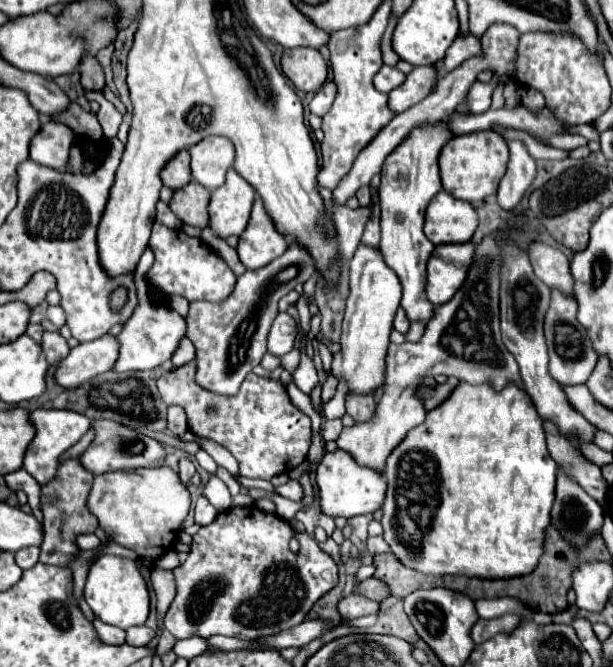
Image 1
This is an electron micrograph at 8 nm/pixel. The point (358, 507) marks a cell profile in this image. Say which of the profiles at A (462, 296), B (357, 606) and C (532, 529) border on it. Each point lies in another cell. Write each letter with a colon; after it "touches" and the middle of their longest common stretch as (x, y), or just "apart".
A: touches (357, 462)
B: apart
C: touches (385, 490)

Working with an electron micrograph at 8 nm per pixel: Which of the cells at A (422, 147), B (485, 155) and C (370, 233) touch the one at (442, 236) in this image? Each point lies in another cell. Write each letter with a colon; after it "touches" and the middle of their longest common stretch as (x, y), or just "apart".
A: touches (424, 220)
B: touches (457, 197)
C: apart

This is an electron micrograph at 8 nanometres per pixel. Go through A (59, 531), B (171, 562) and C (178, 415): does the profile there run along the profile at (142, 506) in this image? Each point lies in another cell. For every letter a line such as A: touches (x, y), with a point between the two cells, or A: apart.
A: touches (87, 505)
B: touches (160, 556)
C: apart

